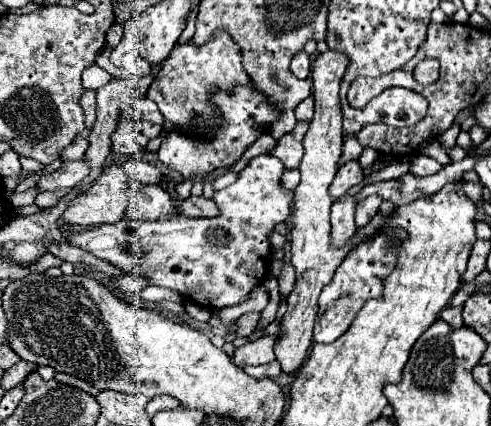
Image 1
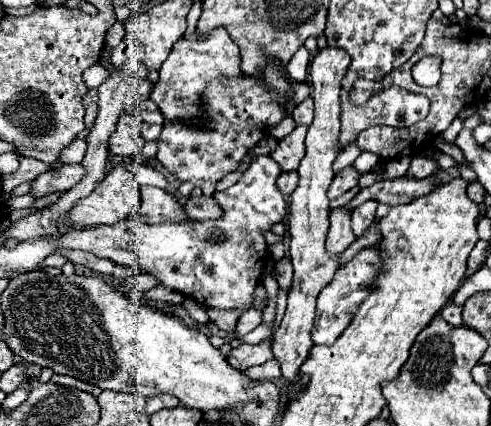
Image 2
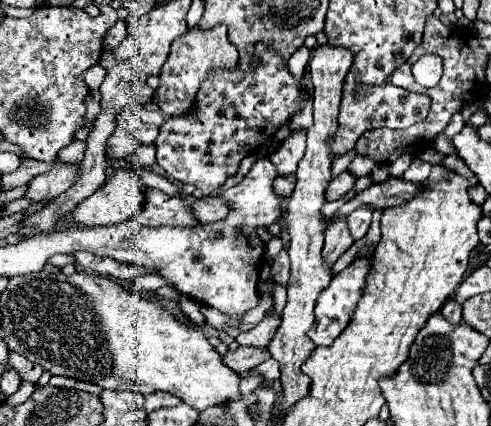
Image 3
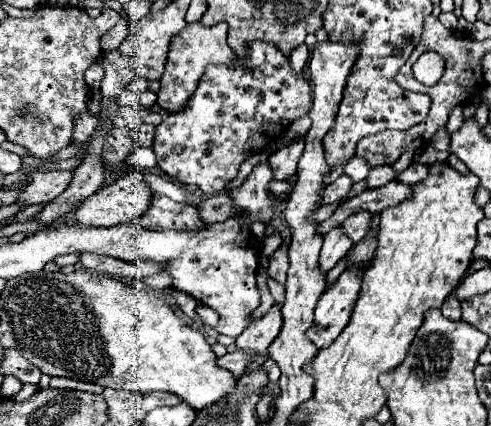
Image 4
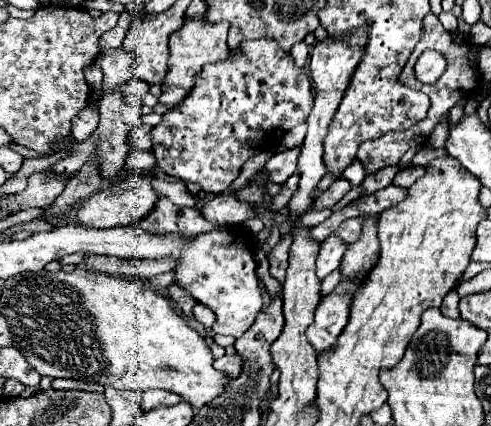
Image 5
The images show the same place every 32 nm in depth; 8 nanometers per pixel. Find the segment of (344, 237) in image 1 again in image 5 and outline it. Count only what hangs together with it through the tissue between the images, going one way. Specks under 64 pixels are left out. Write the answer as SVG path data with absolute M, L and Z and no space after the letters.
M334 232L322 242L320 256L316 258L316 272L320 272L320 278L326 278L334 268L340 266L340 260L348 248L348 242L344 242Z

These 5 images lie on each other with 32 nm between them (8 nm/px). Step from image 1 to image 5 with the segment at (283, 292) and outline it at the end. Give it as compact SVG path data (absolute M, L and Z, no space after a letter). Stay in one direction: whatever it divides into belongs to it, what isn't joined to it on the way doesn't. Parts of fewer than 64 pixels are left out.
M292 232L282 236L280 244L268 254L268 262L270 262L270 276L274 276L278 282L284 282L286 276L286 268L288 268L288 248L292 244Z

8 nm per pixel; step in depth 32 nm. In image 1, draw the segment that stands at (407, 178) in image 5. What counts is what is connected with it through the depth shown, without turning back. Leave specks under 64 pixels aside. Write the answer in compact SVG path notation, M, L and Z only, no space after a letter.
M414 156L412 158L412 166L410 172L416 176L430 176L442 170L442 164L436 162L434 158L422 158L422 156Z

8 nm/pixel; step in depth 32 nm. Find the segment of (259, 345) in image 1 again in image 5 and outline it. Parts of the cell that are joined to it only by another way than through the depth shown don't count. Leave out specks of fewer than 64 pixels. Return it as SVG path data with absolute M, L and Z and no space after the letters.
M234 352L234 354L224 354L222 358L218 358L216 362L216 368L220 370L220 372L224 372L226 376L230 376L230 378L238 378L240 374L242 374L242 364L244 364L244 358L238 354L238 352Z

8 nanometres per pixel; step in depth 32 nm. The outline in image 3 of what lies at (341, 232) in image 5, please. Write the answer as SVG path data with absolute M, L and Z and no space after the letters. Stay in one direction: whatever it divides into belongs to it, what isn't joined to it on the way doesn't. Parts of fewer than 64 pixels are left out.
M364 204L348 216L348 224L350 224L350 232L352 232L354 240L360 240L368 232L370 222L372 222L372 212L374 212L374 208Z

